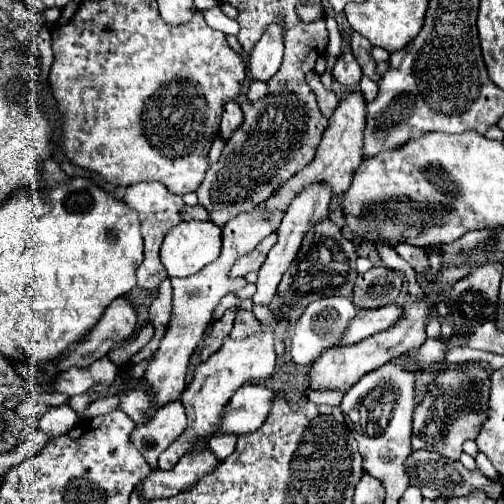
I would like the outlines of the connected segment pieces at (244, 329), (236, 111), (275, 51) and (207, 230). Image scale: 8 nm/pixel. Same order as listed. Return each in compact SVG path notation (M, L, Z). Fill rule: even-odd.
M238 309L236 321L234 321L234 329L232 329L230 337L240 339L240 337L246 337L248 333L252 333L256 329L258 329L258 319L254 317L254 313L244 311L244 309Z
M230 101L228 105L224 105L224 111L222 111L222 123L220 123L220 137L226 141L244 121L244 115L242 115L242 109L238 103Z
M278 17L278 21L268 25L268 29L262 33L262 39L250 51L248 71L252 79L268 81L280 69L282 55L284 55L282 27L284 27L284 19Z
M182 221L180 225L166 233L160 249L160 259L170 277L190 277L192 273L198 273L204 265L216 261L220 249L222 229L218 225L214 225L212 221Z

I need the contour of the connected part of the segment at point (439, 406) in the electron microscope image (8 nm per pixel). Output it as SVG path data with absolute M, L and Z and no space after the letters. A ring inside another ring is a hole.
M452 363L444 367L432 385L428 385L424 399L414 411L412 425L412 447L430 449L442 453L446 459L456 461L462 455L462 443L466 439L476 439L482 421L488 411L490 377L476 363Z

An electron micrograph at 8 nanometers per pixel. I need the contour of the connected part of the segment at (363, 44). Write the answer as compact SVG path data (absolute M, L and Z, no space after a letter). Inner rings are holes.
M350 33L350 47L352 47L352 53L354 53L354 57L358 59L358 63L360 63L360 67L362 67L362 73L364 75L368 75L372 81L378 81L380 77L376 75L376 63L372 61L372 57L370 57L370 49L372 49L372 45L364 39L364 37L360 37L360 33Z

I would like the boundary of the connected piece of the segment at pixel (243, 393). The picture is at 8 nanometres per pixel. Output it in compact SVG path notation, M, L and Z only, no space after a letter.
M242 385L224 407L224 417L214 435L244 435L256 431L270 409L274 391L260 385Z

